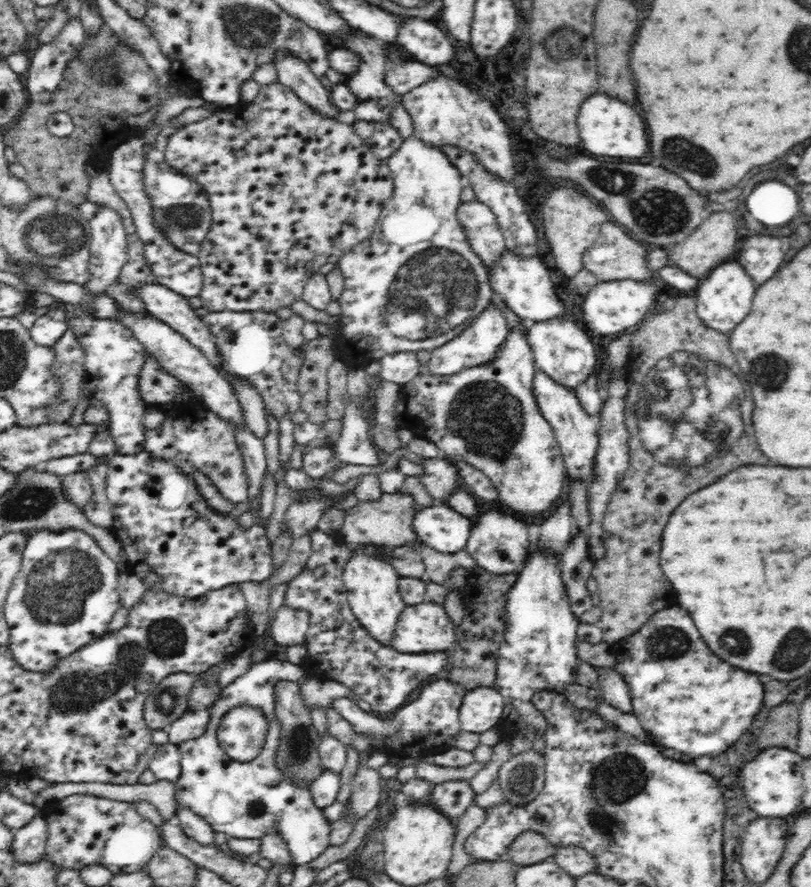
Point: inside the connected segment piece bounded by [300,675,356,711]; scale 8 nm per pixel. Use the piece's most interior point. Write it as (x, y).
(318, 693)

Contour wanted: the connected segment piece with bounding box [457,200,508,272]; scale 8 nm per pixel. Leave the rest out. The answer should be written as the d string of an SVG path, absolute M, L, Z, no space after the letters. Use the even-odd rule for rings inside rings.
M476 200L461 203L457 217L472 251L490 272L490 268L508 250L496 215L486 204Z

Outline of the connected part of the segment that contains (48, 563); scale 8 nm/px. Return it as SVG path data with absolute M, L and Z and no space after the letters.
M70 528L60 532L36 530L28 533L22 566L5 602L5 619L9 624L7 645L18 664L30 672L48 672L61 658L108 633L108 624L121 606L117 591L119 573L117 562L86 532Z

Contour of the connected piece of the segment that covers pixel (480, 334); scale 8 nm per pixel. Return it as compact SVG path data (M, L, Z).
M491 303L458 336L440 348L430 351L430 360L427 362L429 373L435 376L454 375L455 372L462 371L464 367L475 367L494 360L509 333L508 321L504 316L502 310Z

